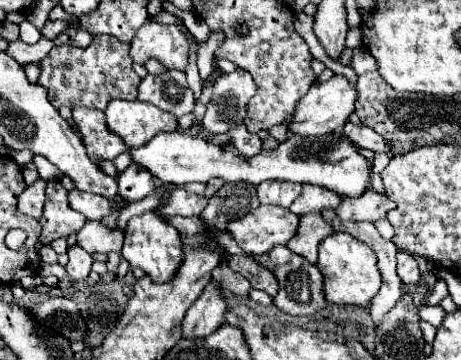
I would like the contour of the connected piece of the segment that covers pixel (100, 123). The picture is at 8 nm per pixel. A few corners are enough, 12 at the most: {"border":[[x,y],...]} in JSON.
{"border":[[73,108],[93,162],[127,150],[101,110]]}

